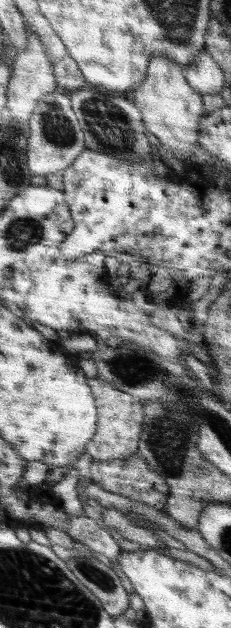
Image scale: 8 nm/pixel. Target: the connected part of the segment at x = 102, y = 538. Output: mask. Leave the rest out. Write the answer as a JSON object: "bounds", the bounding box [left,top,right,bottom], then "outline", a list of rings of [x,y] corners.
{"bounds":[43,514,122,564],"outline":[[[86,514],[81,517],[70,516],[70,518],[68,518],[68,522],[66,522],[66,526],[48,526],[48,524],[45,524],[45,526],[43,527],[52,527],[62,530],[66,532],[69,536],[71,536],[73,540],[81,542],[85,544],[85,546],[89,546],[89,549],[91,551],[99,552],[107,556],[112,562],[112,564],[119,564],[119,562],[116,559],[118,555],[122,552],[119,543],[117,543],[113,539],[113,537],[111,536],[109,531],[107,531],[107,529],[103,529],[103,527],[95,523],[93,519],[87,517]]]}

